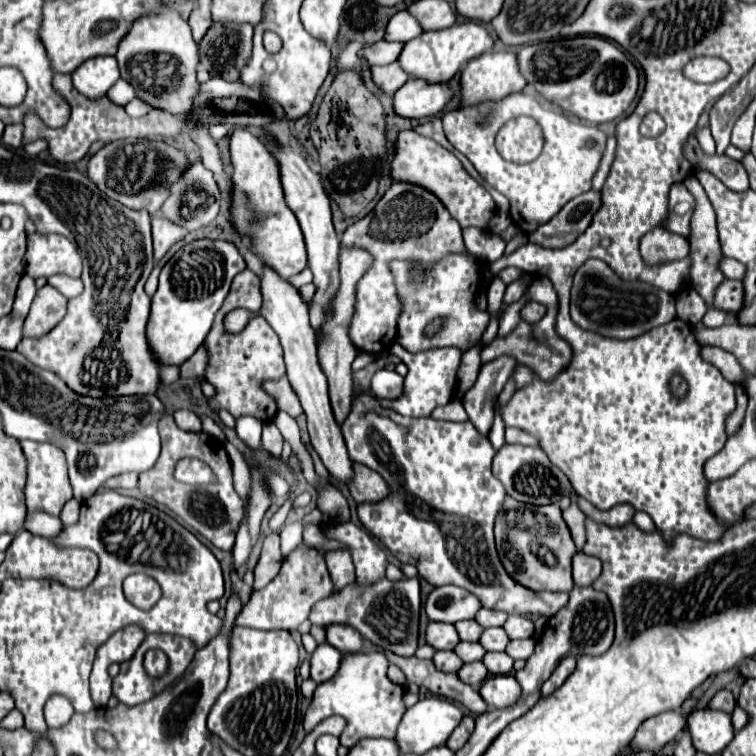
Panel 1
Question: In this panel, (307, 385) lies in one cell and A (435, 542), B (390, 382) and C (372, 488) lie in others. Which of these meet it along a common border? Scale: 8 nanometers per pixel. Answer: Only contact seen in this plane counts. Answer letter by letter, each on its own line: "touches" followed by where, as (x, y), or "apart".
A: touches (345, 444)
B: apart
C: touches (352, 473)

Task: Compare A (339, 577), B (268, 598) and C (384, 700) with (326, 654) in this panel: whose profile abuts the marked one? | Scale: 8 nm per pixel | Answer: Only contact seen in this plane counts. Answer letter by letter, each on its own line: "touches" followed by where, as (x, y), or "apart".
A: apart
B: apart
C: touches (334, 674)

